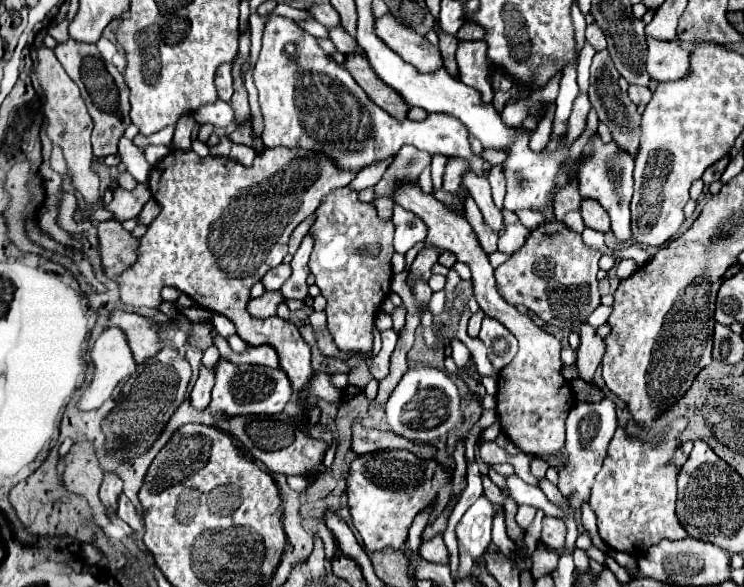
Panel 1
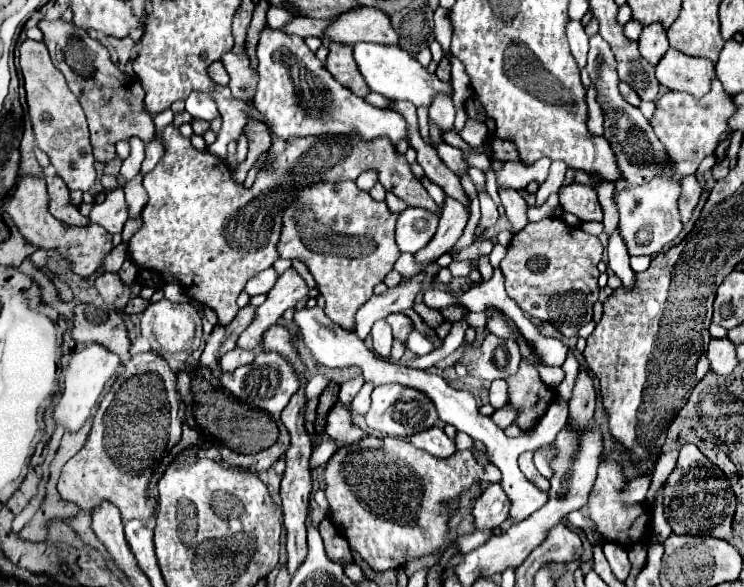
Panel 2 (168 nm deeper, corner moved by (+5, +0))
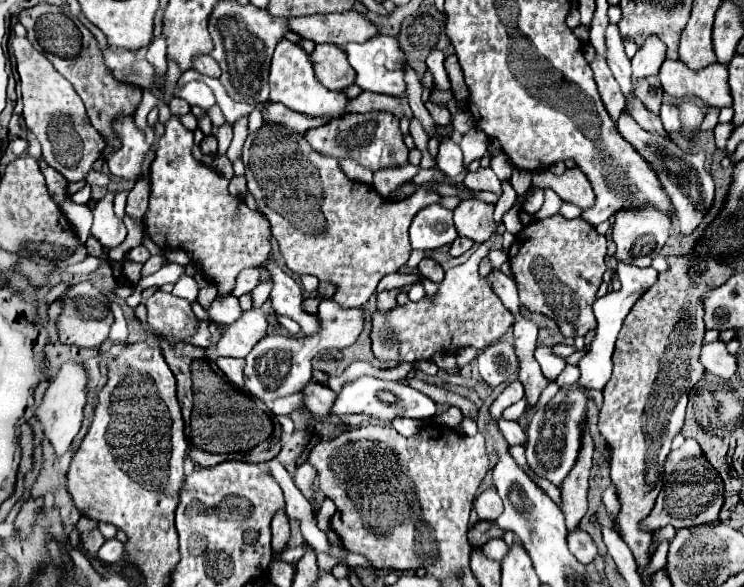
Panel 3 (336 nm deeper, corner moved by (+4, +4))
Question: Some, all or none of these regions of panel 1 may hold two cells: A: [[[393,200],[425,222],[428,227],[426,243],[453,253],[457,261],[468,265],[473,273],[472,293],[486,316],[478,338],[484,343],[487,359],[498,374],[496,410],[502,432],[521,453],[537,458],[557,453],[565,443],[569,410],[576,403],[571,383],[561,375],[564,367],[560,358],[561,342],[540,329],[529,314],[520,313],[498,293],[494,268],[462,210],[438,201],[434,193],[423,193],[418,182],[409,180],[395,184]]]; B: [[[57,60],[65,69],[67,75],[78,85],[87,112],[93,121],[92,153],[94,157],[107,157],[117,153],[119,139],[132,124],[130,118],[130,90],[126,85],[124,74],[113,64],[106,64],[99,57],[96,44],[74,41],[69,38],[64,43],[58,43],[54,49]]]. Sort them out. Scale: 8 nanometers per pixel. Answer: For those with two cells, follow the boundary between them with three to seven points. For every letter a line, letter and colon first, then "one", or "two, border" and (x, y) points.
A: two, border (486, 317), (491, 317), (503, 325), (518, 344), (512, 360), (497, 373)
B: one

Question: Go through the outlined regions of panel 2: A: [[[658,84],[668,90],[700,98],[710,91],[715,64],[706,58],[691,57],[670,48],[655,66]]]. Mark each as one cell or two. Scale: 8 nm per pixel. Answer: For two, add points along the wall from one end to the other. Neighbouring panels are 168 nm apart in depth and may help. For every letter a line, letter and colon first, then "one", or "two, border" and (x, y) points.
A: one

